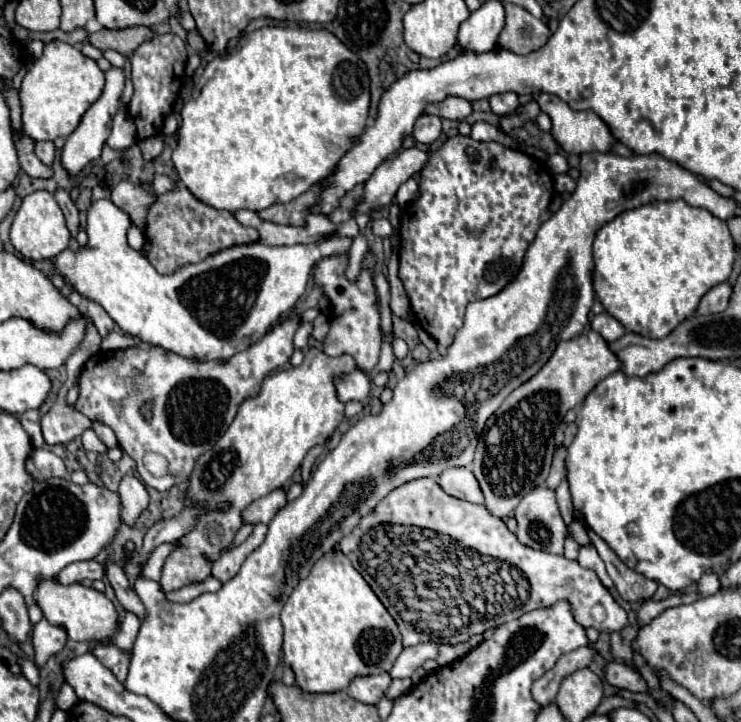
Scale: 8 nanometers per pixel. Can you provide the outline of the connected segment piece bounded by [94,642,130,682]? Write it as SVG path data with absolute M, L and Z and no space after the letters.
M104 642L104 644L98 644L98 646L94 648L94 656L96 656L108 670L112 670L120 682L124 682L124 676L128 674L128 662L130 662L130 654L128 654L128 652L122 652L122 650L118 650L114 644Z

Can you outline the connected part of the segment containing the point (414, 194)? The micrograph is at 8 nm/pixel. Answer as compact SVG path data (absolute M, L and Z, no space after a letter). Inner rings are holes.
M410 178L410 180L406 180L406 182L398 188L396 200L398 200L400 206L406 206L408 202L412 202L412 200L416 200L416 198L418 198L418 182L416 182L414 178Z

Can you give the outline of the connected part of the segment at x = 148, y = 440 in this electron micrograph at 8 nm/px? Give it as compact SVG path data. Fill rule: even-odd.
M290 318L274 326L262 342L238 352L226 364L184 360L156 346L110 352L100 350L88 358L80 372L80 398L76 402L76 410L90 420L112 428L120 448L136 462L144 484L164 492L190 478L198 458L214 448L228 430L238 406L246 398L256 396L262 380L290 360L294 352L292 336L298 326L298 318ZM146 404L152 404L150 418L142 416L142 408ZM144 452L162 454L168 460L168 472L160 478L152 476L142 464Z

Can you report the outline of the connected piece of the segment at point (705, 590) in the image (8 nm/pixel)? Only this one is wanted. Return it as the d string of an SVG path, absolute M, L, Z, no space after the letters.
M705 573L697 584L698 593L701 597L715 594L720 589L720 574Z

